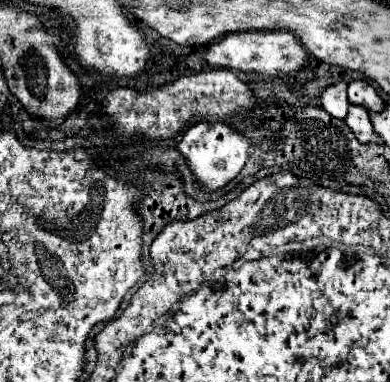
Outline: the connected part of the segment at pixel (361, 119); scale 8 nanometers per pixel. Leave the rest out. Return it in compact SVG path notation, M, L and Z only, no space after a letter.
M351 104L351 110L349 110L347 118L345 118L345 124L351 128L351 132L355 134L355 138L361 144L373 142L373 124L369 120L367 110L363 110L361 106L353 106Z

